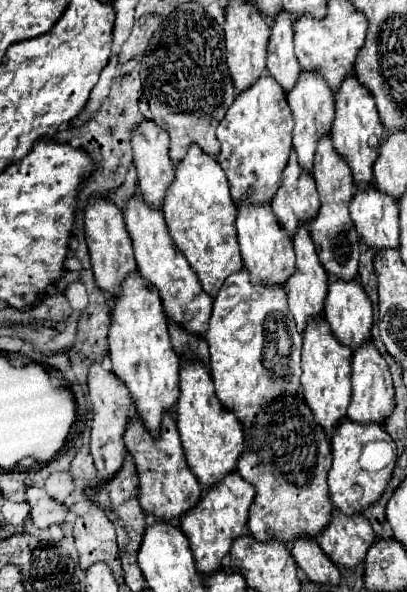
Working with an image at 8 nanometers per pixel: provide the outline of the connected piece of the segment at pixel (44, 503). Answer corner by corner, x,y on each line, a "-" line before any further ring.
28,488
26,500
32,506
32,522
38,528
48,528
52,524
62,524
68,508
48,496
44,488

